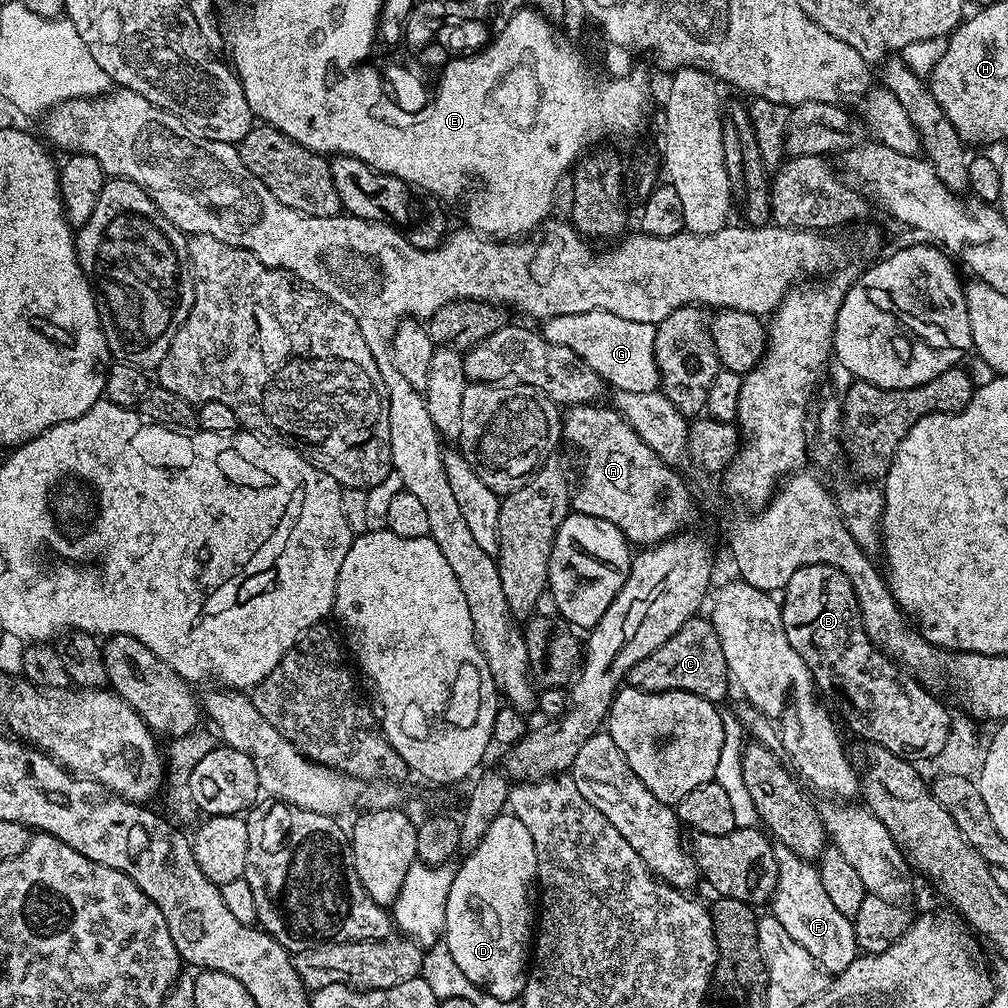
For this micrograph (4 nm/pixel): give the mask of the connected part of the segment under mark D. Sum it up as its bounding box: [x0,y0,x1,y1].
[442,814,537,1000]

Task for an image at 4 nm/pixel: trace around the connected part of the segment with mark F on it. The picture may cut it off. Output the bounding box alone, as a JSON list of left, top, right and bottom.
[770,844,858,974]

